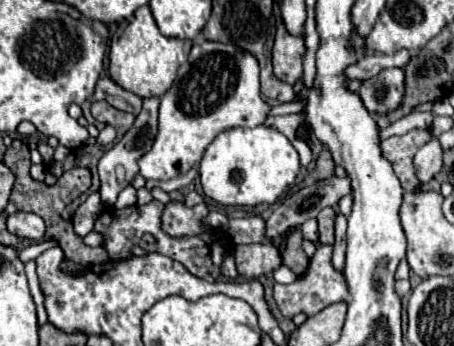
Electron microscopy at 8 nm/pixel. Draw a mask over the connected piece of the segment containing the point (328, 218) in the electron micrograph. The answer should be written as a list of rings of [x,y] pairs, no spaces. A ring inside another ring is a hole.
[[[325,207],[325,209],[317,215],[319,233],[321,233],[321,243],[333,245],[333,241],[335,241],[335,215],[337,215],[337,211],[335,211],[333,207]]]

